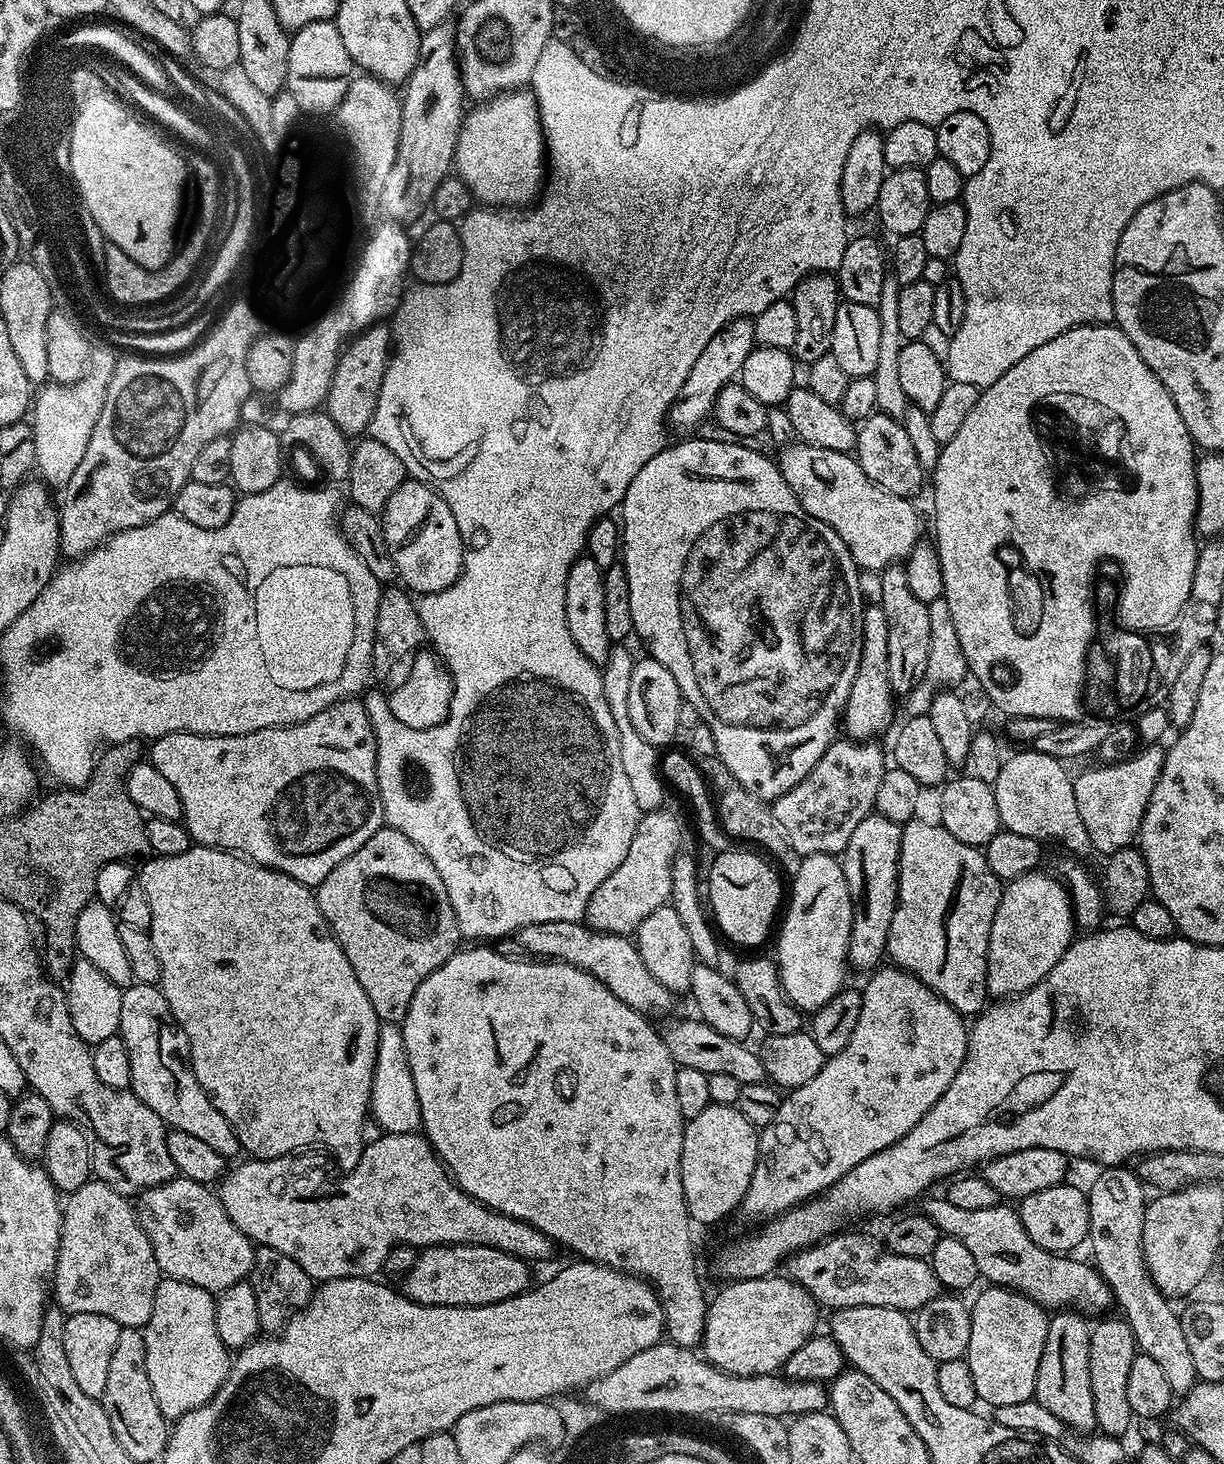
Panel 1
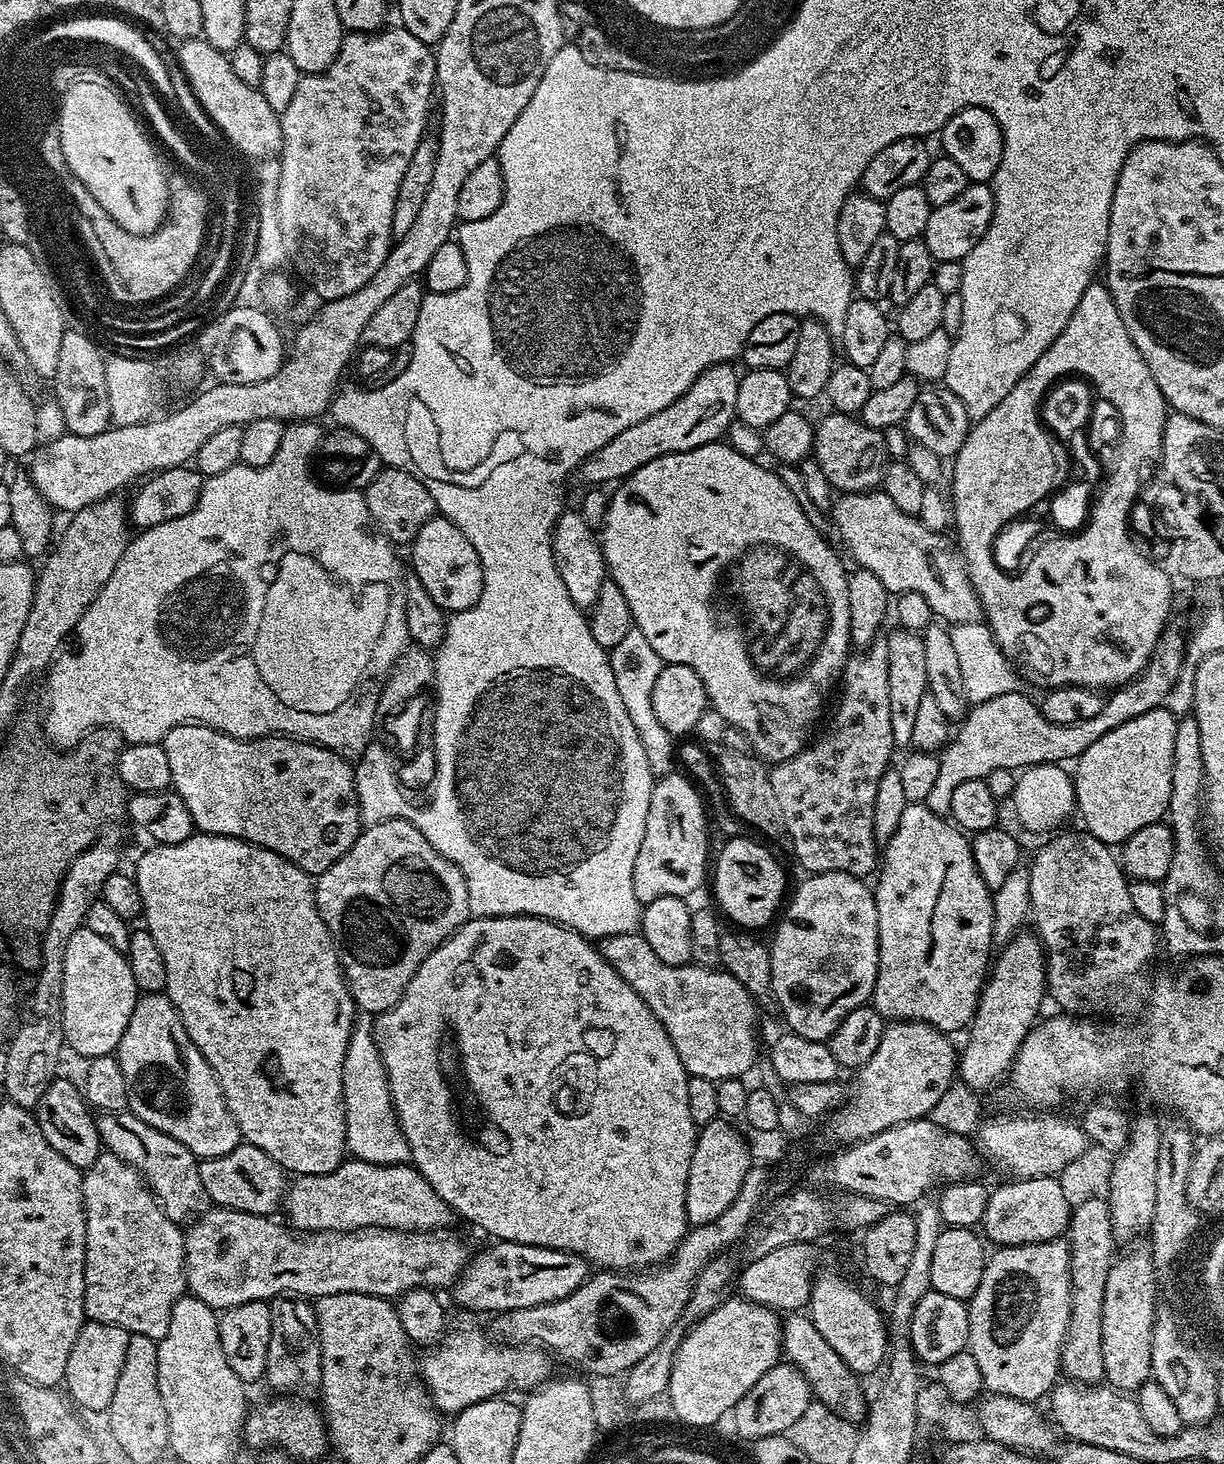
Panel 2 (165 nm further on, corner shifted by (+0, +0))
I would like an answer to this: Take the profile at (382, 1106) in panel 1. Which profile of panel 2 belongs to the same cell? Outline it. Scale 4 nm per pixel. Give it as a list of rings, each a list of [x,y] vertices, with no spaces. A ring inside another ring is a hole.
[[[357,1011],[356,1019],[352,1022],[350,1042],[346,1046],[346,1062],[342,1062],[347,1151],[355,1159],[371,1164],[406,1164],[412,1158],[410,1146],[396,1117],[388,1075],[374,1042],[373,1019],[373,1013]]]

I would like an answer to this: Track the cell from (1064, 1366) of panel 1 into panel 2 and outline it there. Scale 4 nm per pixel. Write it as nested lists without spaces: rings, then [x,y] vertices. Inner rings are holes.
[[[1103,1195],[1092,1197],[1089,1201],[1073,1207],[1066,1239],[1070,1252],[1072,1313],[1062,1346],[1060,1367],[1069,1381],[1092,1386],[1101,1381],[1102,1297],[1106,1295],[1106,1274],[1110,1274],[1110,1266],[1118,1252],[1108,1201]]]

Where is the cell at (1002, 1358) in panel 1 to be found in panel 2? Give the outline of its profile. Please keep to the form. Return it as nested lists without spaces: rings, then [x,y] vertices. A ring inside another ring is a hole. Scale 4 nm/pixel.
[[[1067,1239],[1051,1240],[1041,1244],[1023,1244],[1013,1248],[995,1249],[996,1253],[989,1255],[984,1262],[984,1273],[982,1282],[978,1282],[978,1290],[973,1294],[972,1299],[967,1301],[968,1317],[970,1318],[970,1330],[968,1331],[967,1351],[974,1354],[974,1359],[978,1361],[978,1367],[982,1370],[982,1382],[989,1393],[998,1396],[1009,1396],[1029,1402],[1039,1402],[1044,1396],[1051,1393],[1058,1377],[1061,1375],[1060,1355],[1062,1346],[1066,1338],[1066,1330],[1070,1326],[1070,1314],[1072,1313],[1072,1287],[1070,1286],[1070,1252],[1068,1251]]]

